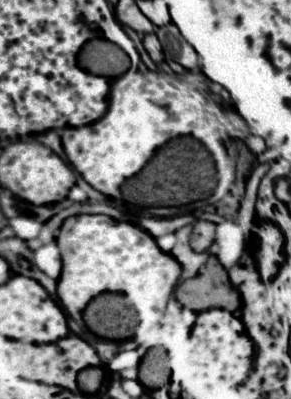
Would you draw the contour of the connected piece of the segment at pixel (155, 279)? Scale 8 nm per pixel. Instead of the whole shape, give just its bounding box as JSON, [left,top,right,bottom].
[57,215,181,325]

